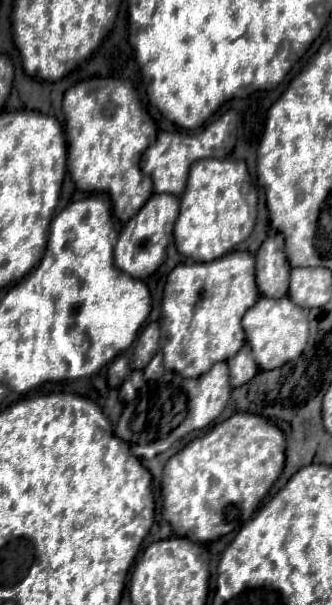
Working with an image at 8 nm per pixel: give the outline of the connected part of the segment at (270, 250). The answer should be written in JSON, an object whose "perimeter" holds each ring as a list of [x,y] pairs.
{"perimeter":[[[281,234],[269,236],[257,252],[255,280],[259,292],[267,298],[283,298],[289,286],[289,272],[291,266],[285,258],[283,236]]]}

